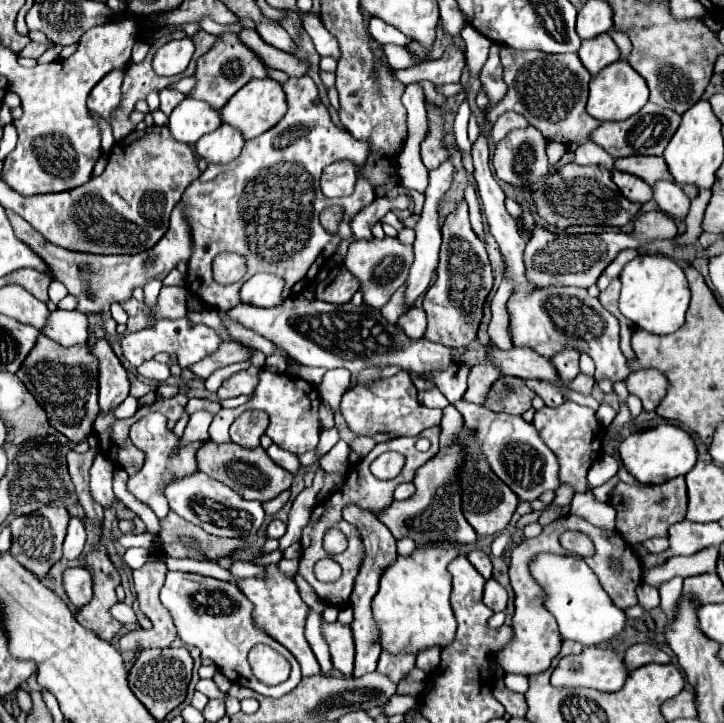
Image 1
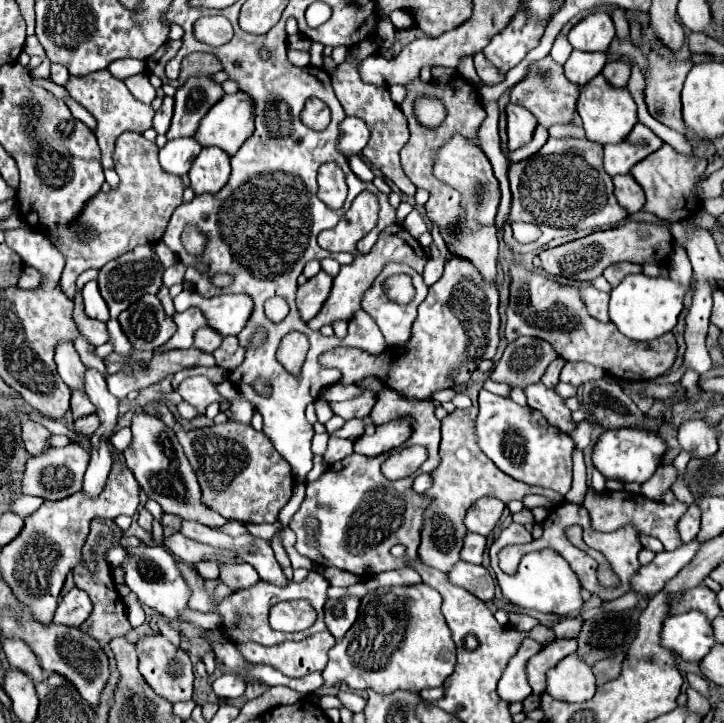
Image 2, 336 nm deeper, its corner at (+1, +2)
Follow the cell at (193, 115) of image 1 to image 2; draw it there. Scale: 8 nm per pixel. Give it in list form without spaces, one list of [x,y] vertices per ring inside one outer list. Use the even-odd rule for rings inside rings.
[[[178,137],[170,139],[160,149],[160,165],[166,173],[186,175],[190,171],[192,161],[202,151],[202,145],[194,137]]]

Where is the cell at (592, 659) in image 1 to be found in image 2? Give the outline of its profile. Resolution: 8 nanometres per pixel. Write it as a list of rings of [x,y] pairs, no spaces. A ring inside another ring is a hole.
[[[574,653],[564,657],[560,665],[548,671],[548,687],[546,693],[550,693],[554,699],[576,703],[576,701],[588,701],[596,693],[596,681],[594,681],[592,667],[576,657]]]

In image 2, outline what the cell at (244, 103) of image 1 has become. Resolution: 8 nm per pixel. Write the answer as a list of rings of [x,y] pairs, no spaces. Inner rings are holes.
[[[244,93],[224,95],[200,121],[196,139],[200,145],[216,145],[228,155],[234,155],[242,143],[254,133],[254,103]]]

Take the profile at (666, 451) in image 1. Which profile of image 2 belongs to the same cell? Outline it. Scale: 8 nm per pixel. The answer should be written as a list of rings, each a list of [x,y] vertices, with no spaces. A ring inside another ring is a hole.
[[[612,429],[600,435],[598,443],[592,451],[594,467],[608,479],[618,481],[634,481],[634,483],[646,483],[658,469],[662,457],[666,453],[666,441],[658,433],[648,433],[642,429]]]

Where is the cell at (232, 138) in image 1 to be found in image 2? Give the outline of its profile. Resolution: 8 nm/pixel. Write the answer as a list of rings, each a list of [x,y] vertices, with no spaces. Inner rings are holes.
[[[204,147],[188,175],[196,195],[216,193],[230,177],[230,157],[220,147]]]

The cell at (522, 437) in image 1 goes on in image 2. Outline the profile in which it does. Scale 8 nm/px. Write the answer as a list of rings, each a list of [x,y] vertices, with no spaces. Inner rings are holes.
[[[486,389],[480,391],[480,413],[476,417],[474,435],[478,447],[484,451],[494,465],[510,475],[516,481],[548,487],[566,495],[572,485],[572,453],[576,449],[570,435],[560,433],[554,425],[550,425],[540,413],[532,407],[520,407],[508,397],[498,397]]]

